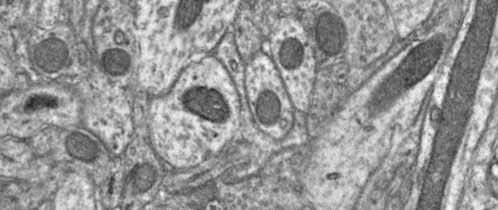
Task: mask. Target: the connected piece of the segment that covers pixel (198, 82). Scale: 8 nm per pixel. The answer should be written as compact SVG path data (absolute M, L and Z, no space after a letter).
M207 54L182 70L171 89L149 102L149 143L172 170L185 170L218 155L240 125L240 101L224 65Z

